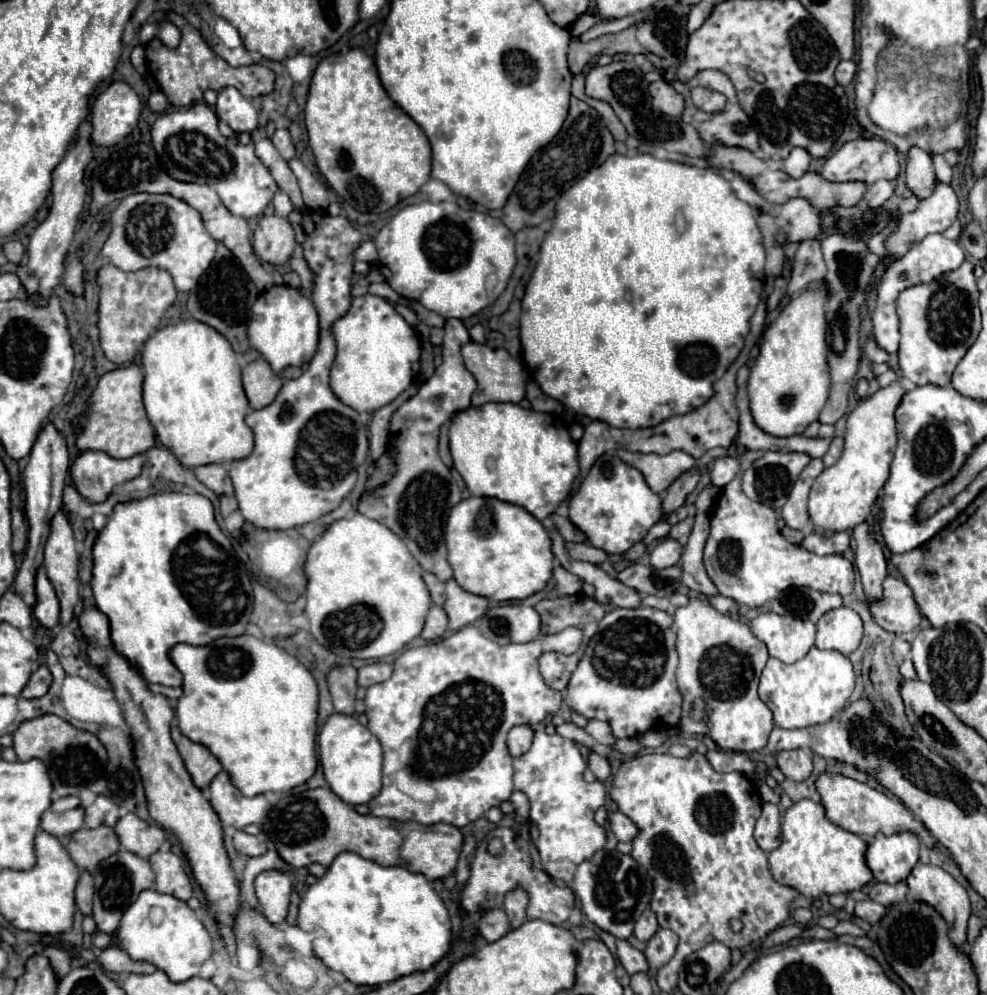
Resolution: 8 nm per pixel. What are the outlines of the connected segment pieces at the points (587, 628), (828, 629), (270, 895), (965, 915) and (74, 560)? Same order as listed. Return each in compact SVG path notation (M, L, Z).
M584 594L542 600L534 608L542 618L542 634L558 634L568 626L578 626L584 632L586 644L596 634L598 622L606 614L600 602L584 598Z
M846 606L826 612L816 628L816 646L822 650L838 650L844 656L854 652L862 640L862 620L858 612Z
M266 870L256 876L256 896L260 902L262 914L272 922L284 922L288 916L290 906L290 892L292 892L292 880L286 872L280 870Z
M918 862L914 866L914 870L910 872L910 876L906 878L906 884L910 888L910 894L914 900L922 900L930 906L934 906L948 924L952 924L952 930L950 930L950 938L952 942L964 950L966 946L966 924L968 924L968 918L970 918L970 900L968 900L968 892L948 874L944 872L942 868L938 866L930 866L930 864L922 864Z
M58 512L50 522L50 538L44 552L44 568L52 578L56 596L60 600L60 624L66 626L74 618L74 606L80 600L78 588L78 554L76 540L64 512Z

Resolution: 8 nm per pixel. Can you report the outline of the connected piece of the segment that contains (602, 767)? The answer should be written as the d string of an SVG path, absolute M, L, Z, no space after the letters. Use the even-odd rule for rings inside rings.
M590 754L590 758L588 758L588 768L596 774L596 778L600 780L600 782L606 782L606 778L612 774L612 768L610 768L610 764L608 764L608 760L606 758L602 758L602 756L598 756L598 754Z

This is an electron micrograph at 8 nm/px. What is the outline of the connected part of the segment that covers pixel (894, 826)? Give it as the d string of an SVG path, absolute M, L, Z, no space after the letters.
M822 774L816 782L816 788L818 788L820 800L826 808L828 818L834 824L842 826L844 830L848 830L848 832L854 832L854 834L866 836L866 838L874 838L876 832L880 832L884 836L898 834L898 832L912 832L920 838L920 842L926 848L936 846L936 840L932 838L932 834L924 828L922 822L918 822L914 818L914 814L902 802L898 802L894 798L888 798L884 792L880 792L876 788L870 788L868 784L856 782L852 778L840 776L840 774Z

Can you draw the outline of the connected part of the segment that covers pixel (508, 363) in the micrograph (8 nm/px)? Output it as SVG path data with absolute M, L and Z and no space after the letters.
M466 342L462 346L462 358L466 370L476 378L478 388L472 396L472 406L482 406L486 402L520 402L526 396L524 382L526 382L526 370L520 360L512 358L504 348L492 350L486 344Z

